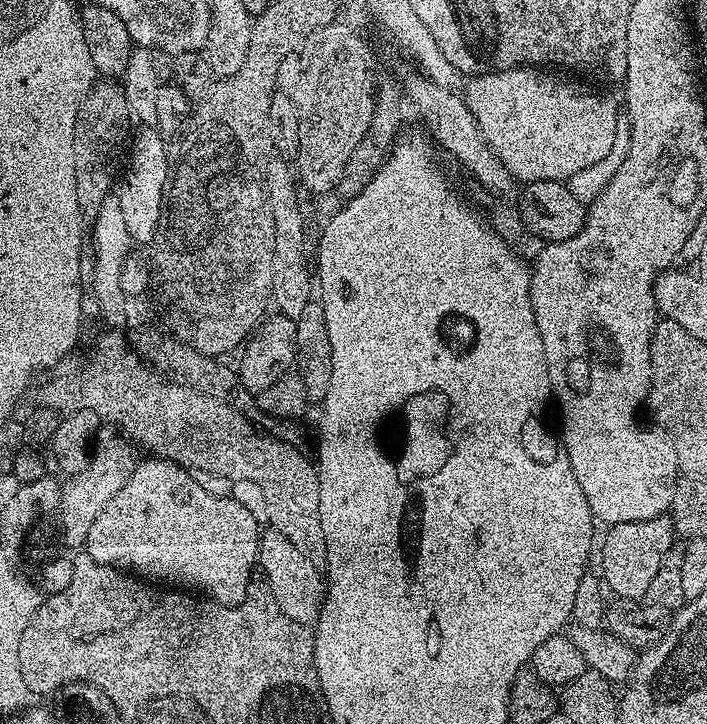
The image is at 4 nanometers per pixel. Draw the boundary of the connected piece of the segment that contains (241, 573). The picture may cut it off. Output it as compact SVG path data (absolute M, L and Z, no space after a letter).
M147 459L137 463L126 486L122 486L122 490L118 490L102 514L94 518L94 526L90 526L88 535L86 555L102 566L118 568L137 578L159 582L169 589L187 590L228 608L238 606L246 598L254 580L252 568L254 572L258 564L262 525L254 522L254 517L231 496L214 497L202 490L194 482L189 469L168 460Z

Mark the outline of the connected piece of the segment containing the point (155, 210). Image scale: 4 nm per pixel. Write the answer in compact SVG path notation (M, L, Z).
M144 126L141 132L131 137L130 155L126 160L126 175L123 177L122 186L118 197L121 200L123 219L130 238L137 245L151 245L156 231L160 225L160 218L166 208L166 189L170 179L170 152L164 149L165 137L156 131L155 127Z

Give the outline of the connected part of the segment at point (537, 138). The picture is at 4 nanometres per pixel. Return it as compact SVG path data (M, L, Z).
M521 66L501 72L481 72L473 75L468 89L462 92L468 109L474 114L484 140L492 148L502 165L514 180L533 184L539 180L567 182L578 170L602 162L610 150L614 150L614 138L618 134L621 113L616 113L616 104L608 96L599 96L572 80L551 76L551 71L536 66Z

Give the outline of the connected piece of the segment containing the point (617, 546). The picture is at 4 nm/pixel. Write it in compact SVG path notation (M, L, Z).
M671 515L655 516L642 522L622 522L611 525L604 536L604 549L600 552L600 564L604 567L602 578L610 582L613 597L643 601L650 581L658 574L662 558L674 546Z

